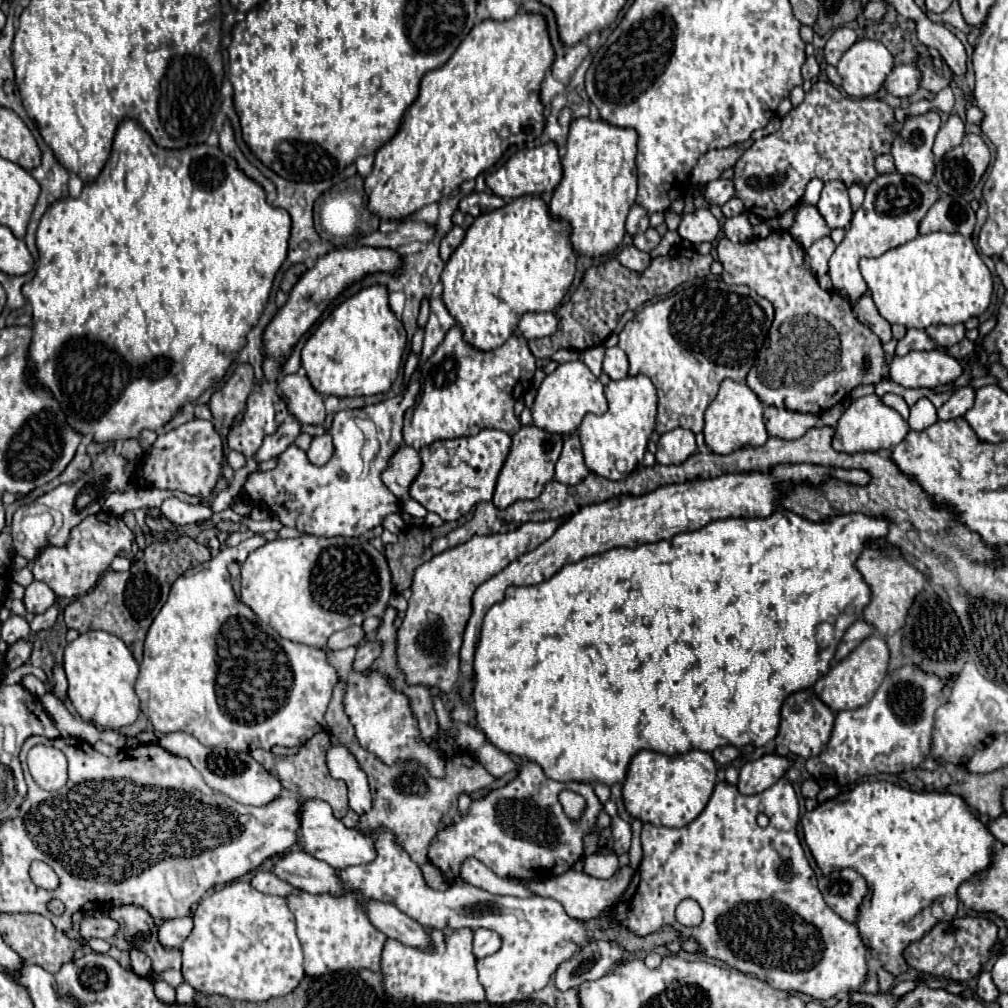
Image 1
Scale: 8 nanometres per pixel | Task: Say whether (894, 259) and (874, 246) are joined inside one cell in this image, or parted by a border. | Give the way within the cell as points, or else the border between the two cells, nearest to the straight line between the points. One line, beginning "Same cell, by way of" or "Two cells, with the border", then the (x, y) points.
Two cells, with the border (869, 291), (866, 281), (864, 281), (861, 272), (859, 272), (860, 259), (880, 257), (886, 251), (912, 241), (919, 234)

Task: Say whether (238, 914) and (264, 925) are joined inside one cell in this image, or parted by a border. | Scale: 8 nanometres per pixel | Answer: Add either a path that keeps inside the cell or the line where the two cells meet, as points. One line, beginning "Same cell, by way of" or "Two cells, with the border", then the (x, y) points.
Same cell, by way of (255, 912)

